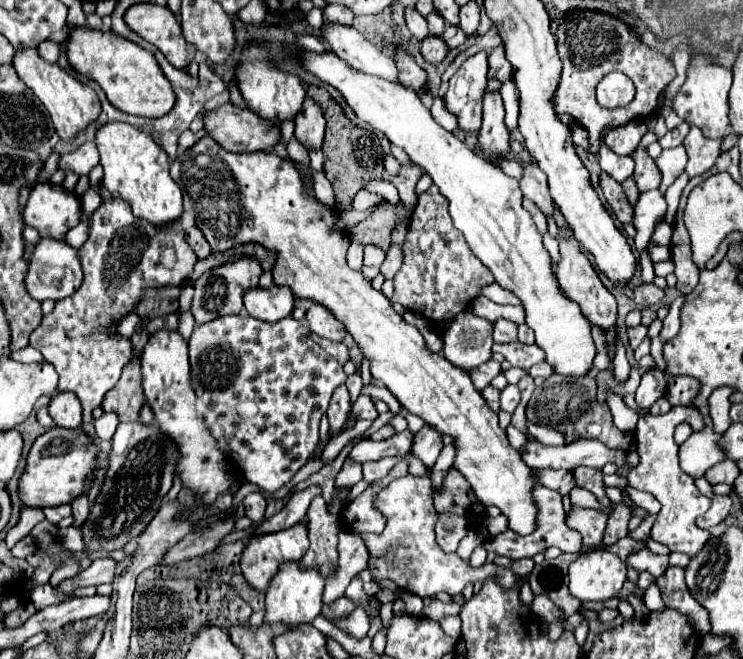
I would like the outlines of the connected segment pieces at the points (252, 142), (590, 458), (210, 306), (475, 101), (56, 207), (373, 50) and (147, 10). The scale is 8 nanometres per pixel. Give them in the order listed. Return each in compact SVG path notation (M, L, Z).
M233 104L207 112L205 130L229 152L267 152L281 142L279 128L269 128L255 112Z
M527 440L521 458L531 468L563 468L573 470L577 466L603 468L607 462L615 462L619 468L625 464L625 450L609 450L599 440L575 440L565 446L545 446L539 440Z
M241 258L233 264L213 268L197 278L193 284L195 296L191 302L191 314L195 316L197 324L205 324L209 320L215 320L217 316L227 316L227 314L241 314L243 312L243 292L249 288L255 288L261 276L261 266L253 258Z
M487 52L469 56L461 68L451 76L449 90L445 94L447 110L459 120L461 130L477 132L481 128L481 102L487 88Z
M41 182L31 190L23 220L43 238L63 240L65 234L81 222L81 200L63 186Z
M323 22L321 38L341 60L345 60L355 70L397 82L397 68L391 56L377 44L365 40L353 26Z
M155 2L133 4L125 14L127 26L157 46L175 68L187 68L195 56L195 48L183 38L179 20L167 6Z

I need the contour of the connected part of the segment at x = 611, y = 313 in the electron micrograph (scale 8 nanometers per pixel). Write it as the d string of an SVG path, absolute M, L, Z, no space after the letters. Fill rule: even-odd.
M559 232L557 236L559 240L559 254L561 254L561 260L557 264L557 280L565 292L565 296L569 296L571 300L577 300L581 312L587 316L587 320L595 326L601 326L607 334L607 342L609 342L609 356L613 358L613 336L617 332L617 326L615 326L615 318L617 318L617 302L615 302L615 296L601 284L595 268L591 266L589 258L585 256L583 248L579 246L579 242L575 240L575 236L563 236Z

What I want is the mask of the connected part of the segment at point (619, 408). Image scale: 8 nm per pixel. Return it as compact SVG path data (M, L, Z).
M613 392L607 394L607 406L611 408L615 426L617 426L621 432L633 436L633 432L635 432L635 424L637 424L637 418L639 418L637 412L633 412L631 408L627 408L625 402L623 402L623 398L617 396L617 394L613 394Z

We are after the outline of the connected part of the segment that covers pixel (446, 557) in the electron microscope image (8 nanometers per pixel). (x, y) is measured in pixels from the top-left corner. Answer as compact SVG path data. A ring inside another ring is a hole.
M407 474L405 478L393 480L377 496L377 508L387 518L387 528L381 536L363 536L365 546L369 548L369 570L375 582L393 580L401 590L417 594L421 598L435 596L437 592L461 594L467 584L477 580L485 582L489 576L497 578L501 588L513 588L519 578L513 570L485 563L481 568L473 568L469 562L461 560L459 554L445 554L435 542L435 522L437 510L433 508L431 498L431 478L417 478Z

